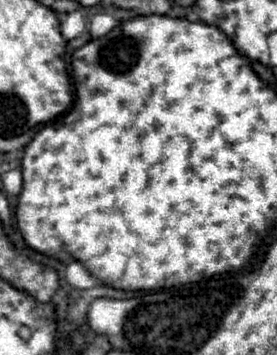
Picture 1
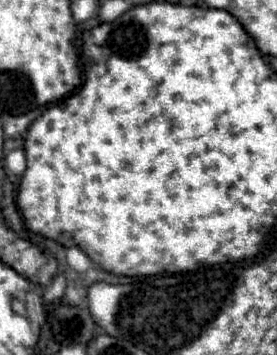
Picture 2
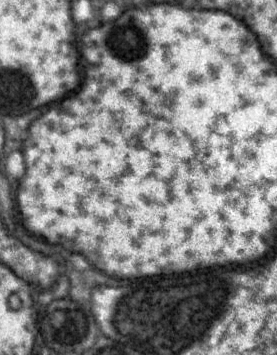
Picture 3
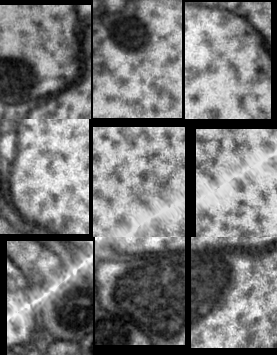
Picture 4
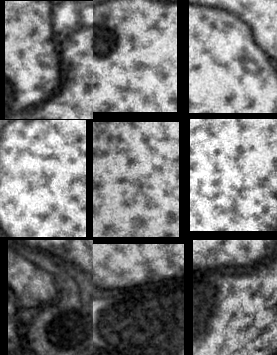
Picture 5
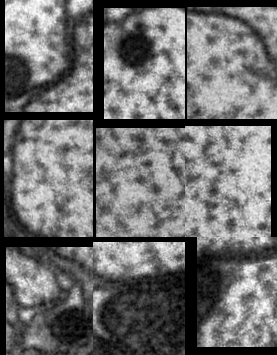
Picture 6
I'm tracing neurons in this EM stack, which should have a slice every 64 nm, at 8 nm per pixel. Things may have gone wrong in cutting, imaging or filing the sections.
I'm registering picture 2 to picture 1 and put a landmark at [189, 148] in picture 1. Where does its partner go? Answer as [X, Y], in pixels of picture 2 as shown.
[195, 135]

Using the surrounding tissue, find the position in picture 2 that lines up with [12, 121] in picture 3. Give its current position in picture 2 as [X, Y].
[12, 121]

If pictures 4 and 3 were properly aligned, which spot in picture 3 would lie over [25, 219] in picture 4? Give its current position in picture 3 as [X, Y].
[34, 238]

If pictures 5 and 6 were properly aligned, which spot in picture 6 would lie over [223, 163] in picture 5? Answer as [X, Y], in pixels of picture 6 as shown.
[221, 172]

